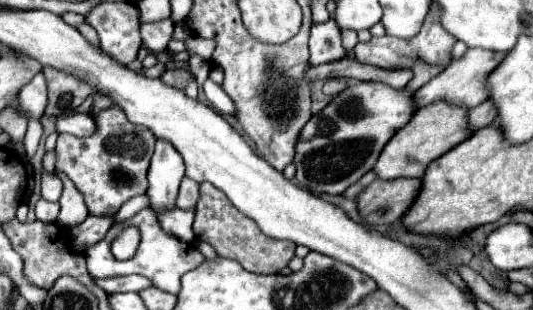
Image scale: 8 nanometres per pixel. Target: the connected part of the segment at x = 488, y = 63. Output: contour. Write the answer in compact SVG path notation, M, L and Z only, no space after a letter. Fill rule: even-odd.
M467 50L459 60L453 60L439 76L435 76L431 82L415 92L415 106L423 108L437 100L447 100L451 104L467 108L479 106L487 100L487 74L491 74L491 70L495 70L495 66L499 66L505 56L507 54L495 54L491 50Z

